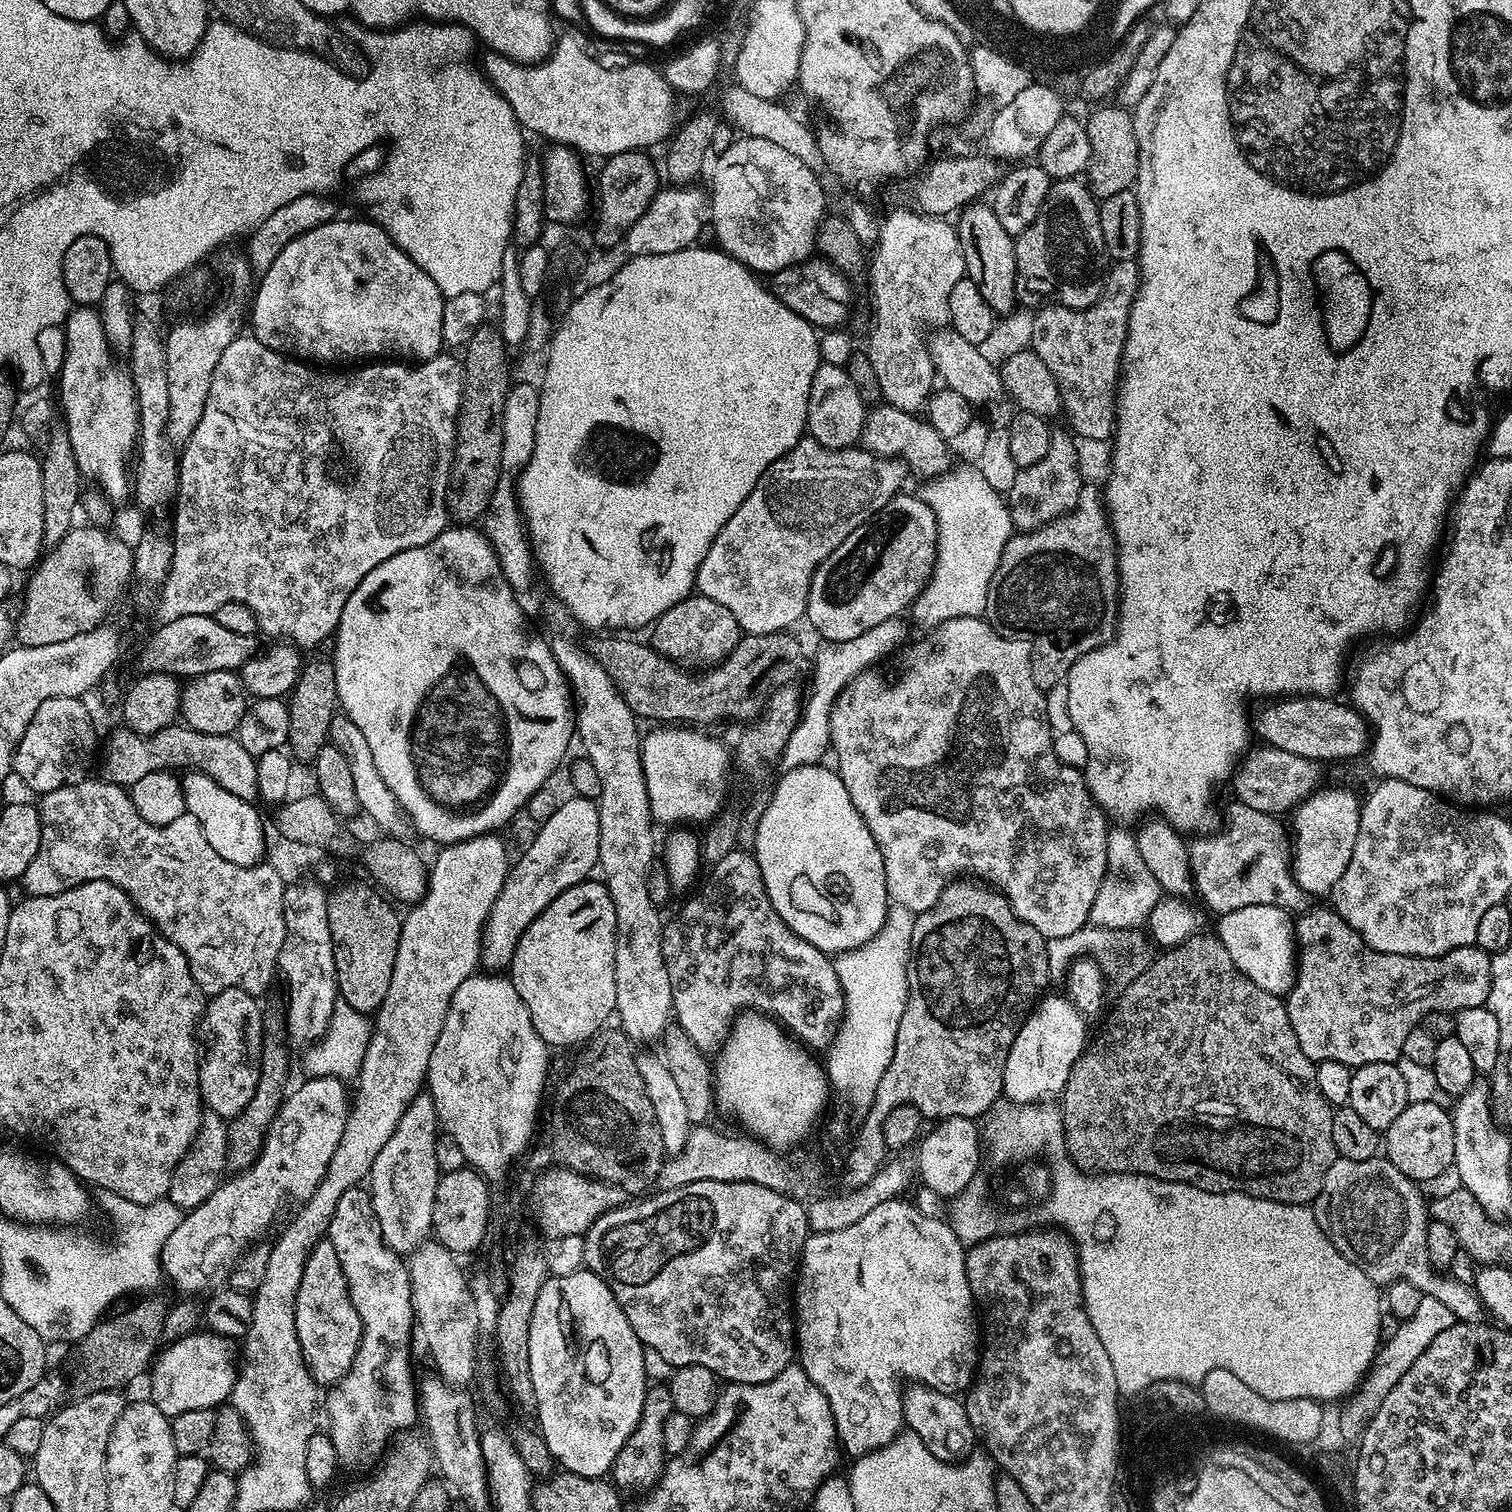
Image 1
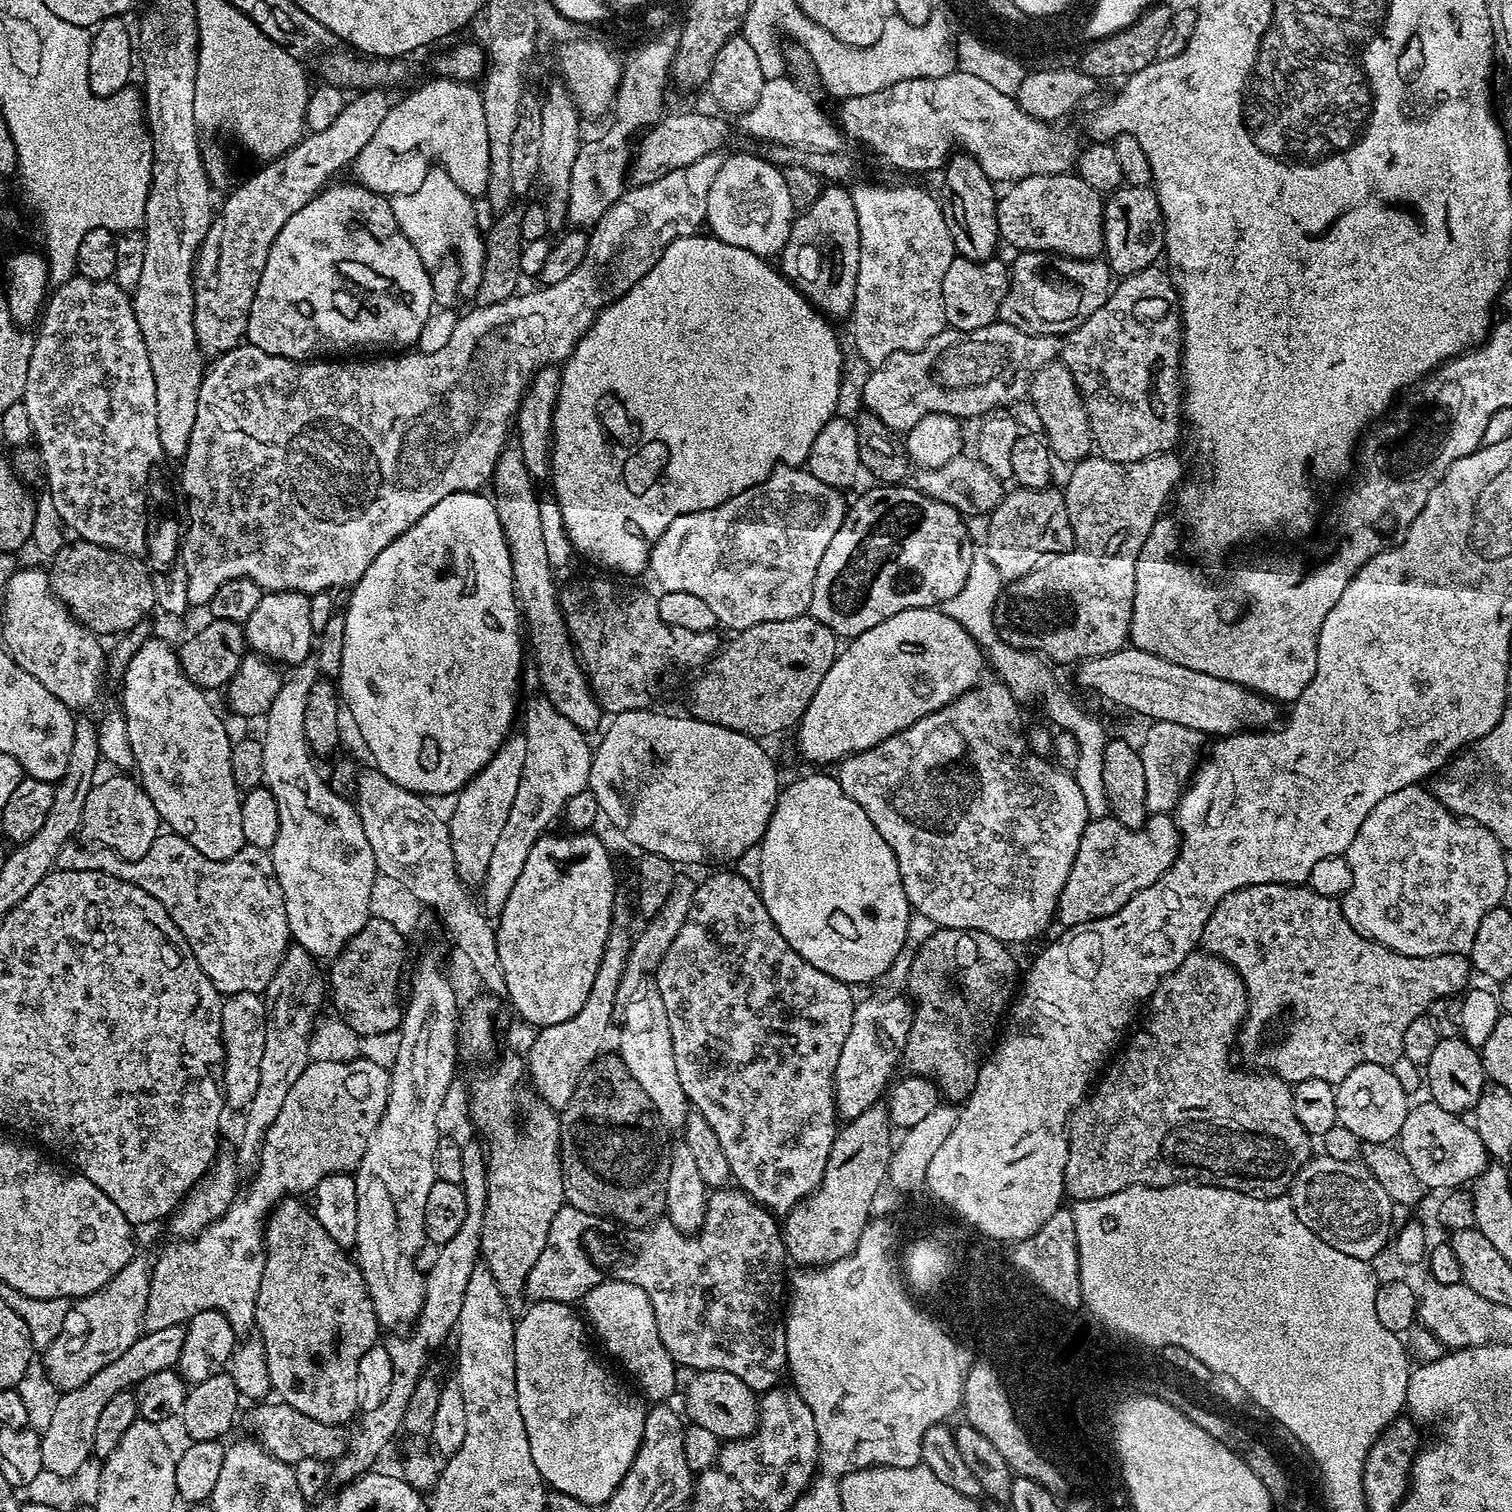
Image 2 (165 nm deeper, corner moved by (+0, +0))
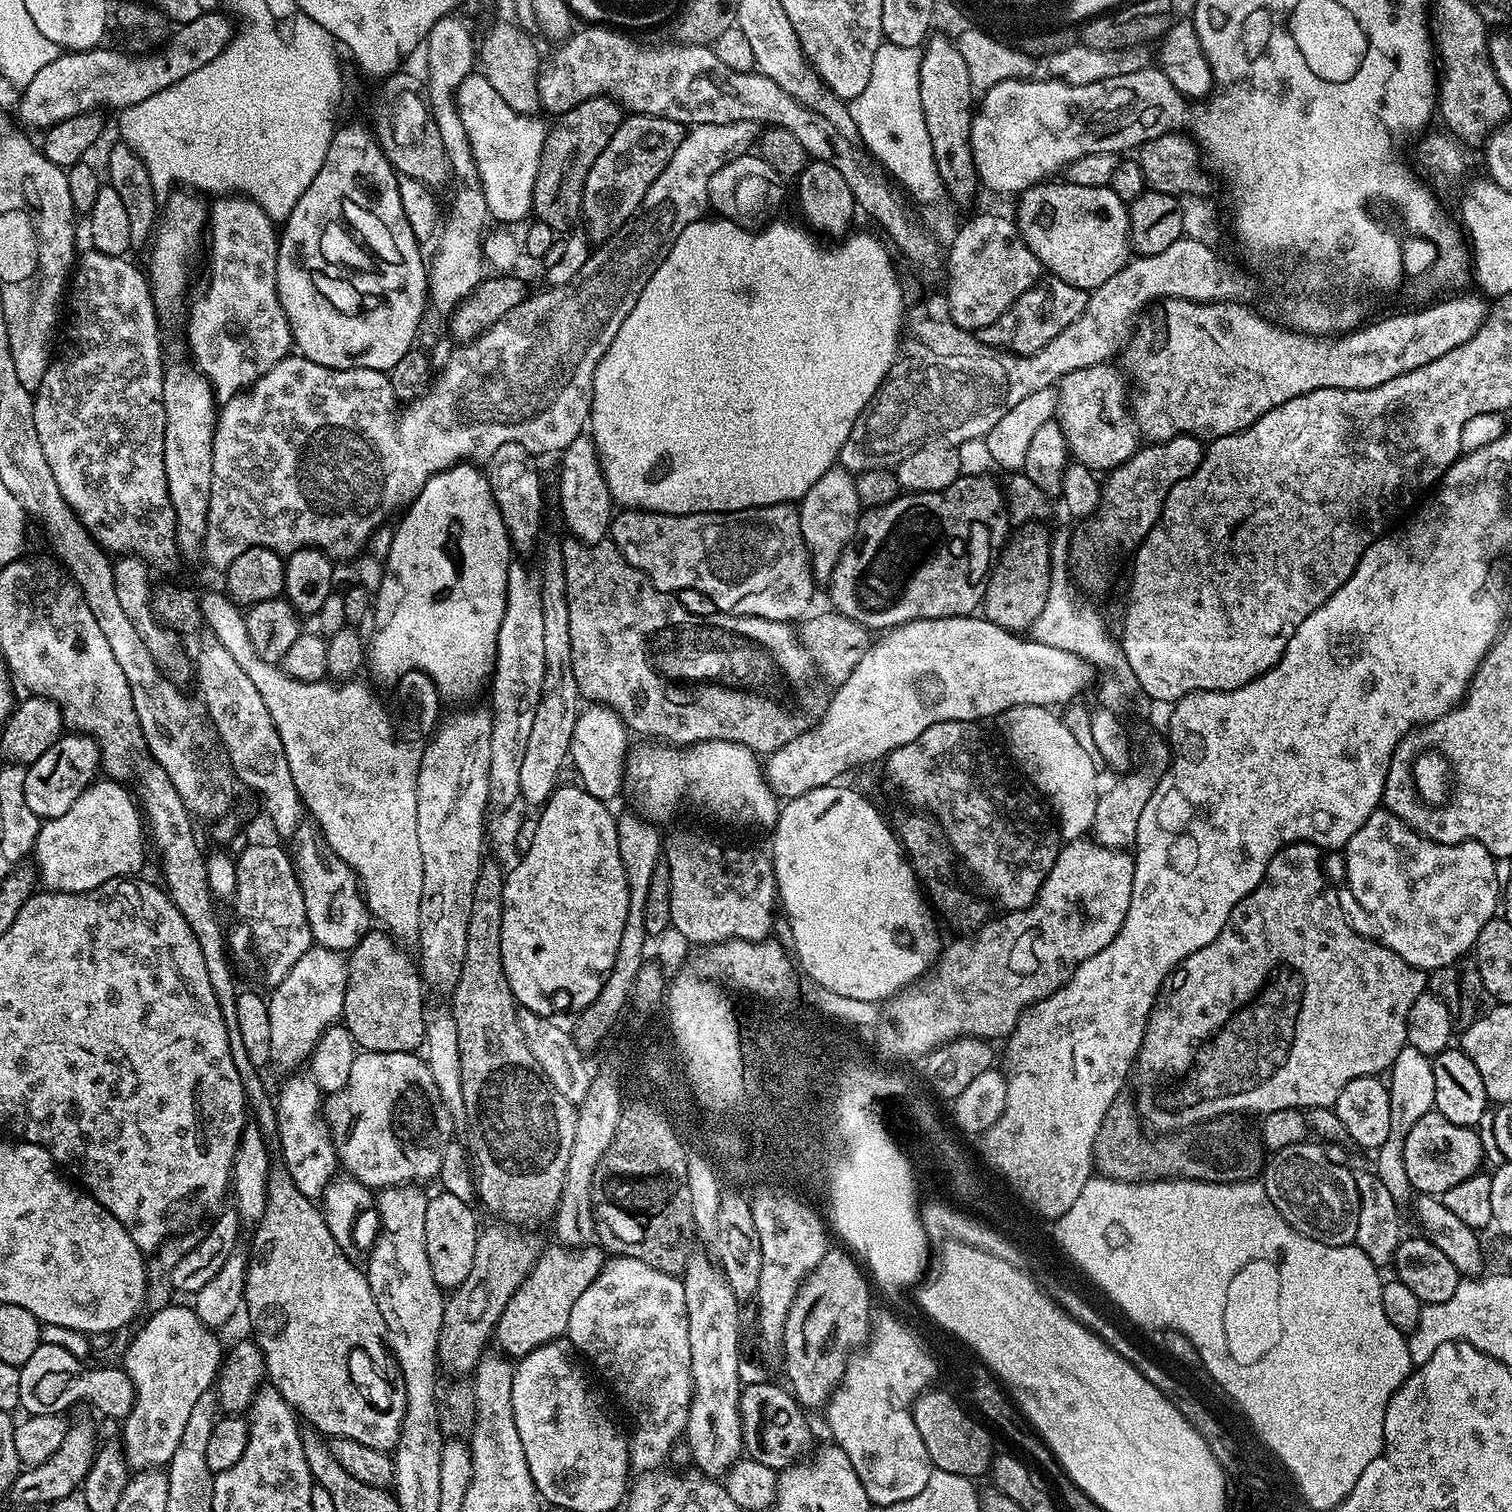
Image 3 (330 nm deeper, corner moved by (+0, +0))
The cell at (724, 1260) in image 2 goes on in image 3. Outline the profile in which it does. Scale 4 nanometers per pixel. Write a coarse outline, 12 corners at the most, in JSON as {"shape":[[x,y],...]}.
{"shape":[[593,1246],[539,1253],[494,1325],[519,1358],[568,1331],[606,1263]]}

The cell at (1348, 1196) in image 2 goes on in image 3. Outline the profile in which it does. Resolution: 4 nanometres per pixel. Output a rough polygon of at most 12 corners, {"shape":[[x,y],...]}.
{"shape":[[1319,1143],[1271,1153],[1270,1202],[1294,1230],[1330,1246],[1355,1241],[1351,1171]]}

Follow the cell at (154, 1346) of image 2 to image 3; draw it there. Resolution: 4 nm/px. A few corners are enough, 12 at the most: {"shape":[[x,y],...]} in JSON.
{"shape":[[88,1420],[69,1423],[46,1462],[8,1489],[16,1504],[47,1504],[83,1485],[97,1447]]}

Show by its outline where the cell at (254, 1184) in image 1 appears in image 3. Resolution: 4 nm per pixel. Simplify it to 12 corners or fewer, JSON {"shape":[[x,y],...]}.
{"shape":[[412,1052],[356,1054],[322,1115],[371,1190],[439,1177],[452,1118]]}

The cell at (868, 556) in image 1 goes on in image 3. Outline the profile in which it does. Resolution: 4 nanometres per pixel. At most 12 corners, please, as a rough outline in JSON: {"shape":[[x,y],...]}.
{"shape":[[962,474],[865,511],[826,584],[869,630],[973,615],[1009,539]]}

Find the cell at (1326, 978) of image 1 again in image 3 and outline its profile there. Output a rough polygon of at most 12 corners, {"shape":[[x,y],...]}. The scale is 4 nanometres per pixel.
{"shape":[[1270,858],[1148,1015],[1153,1133],[1332,1108],[1425,969]]}

